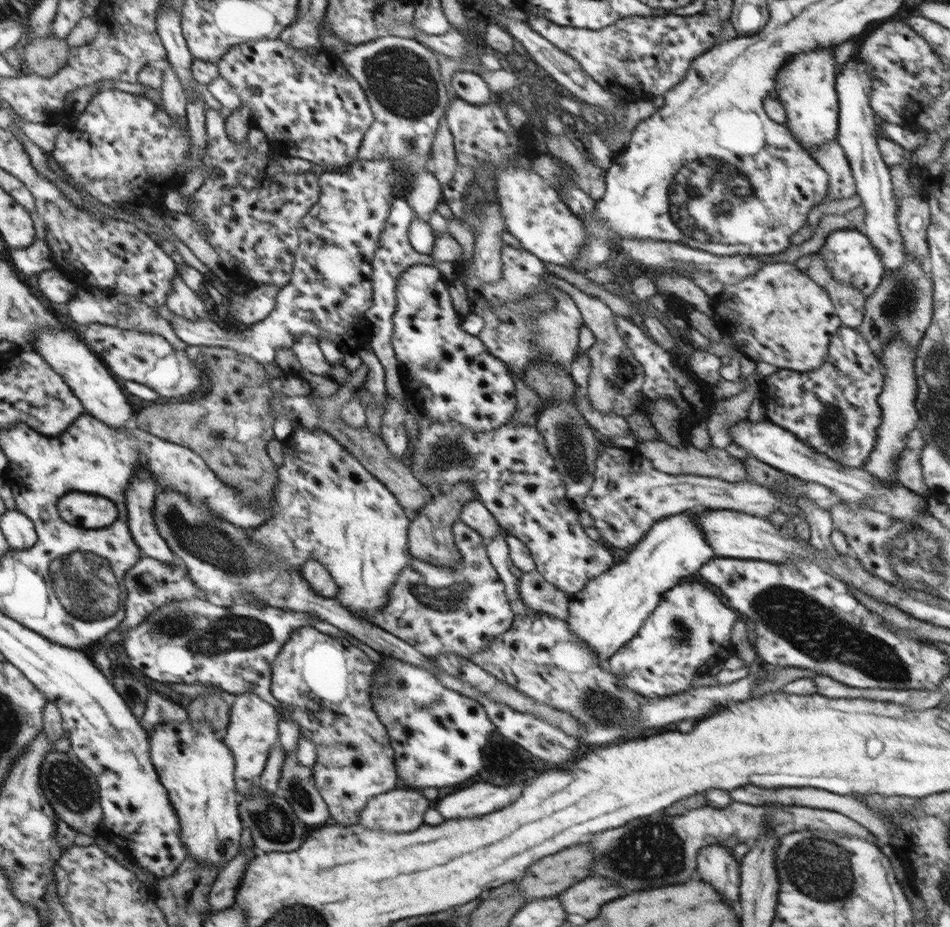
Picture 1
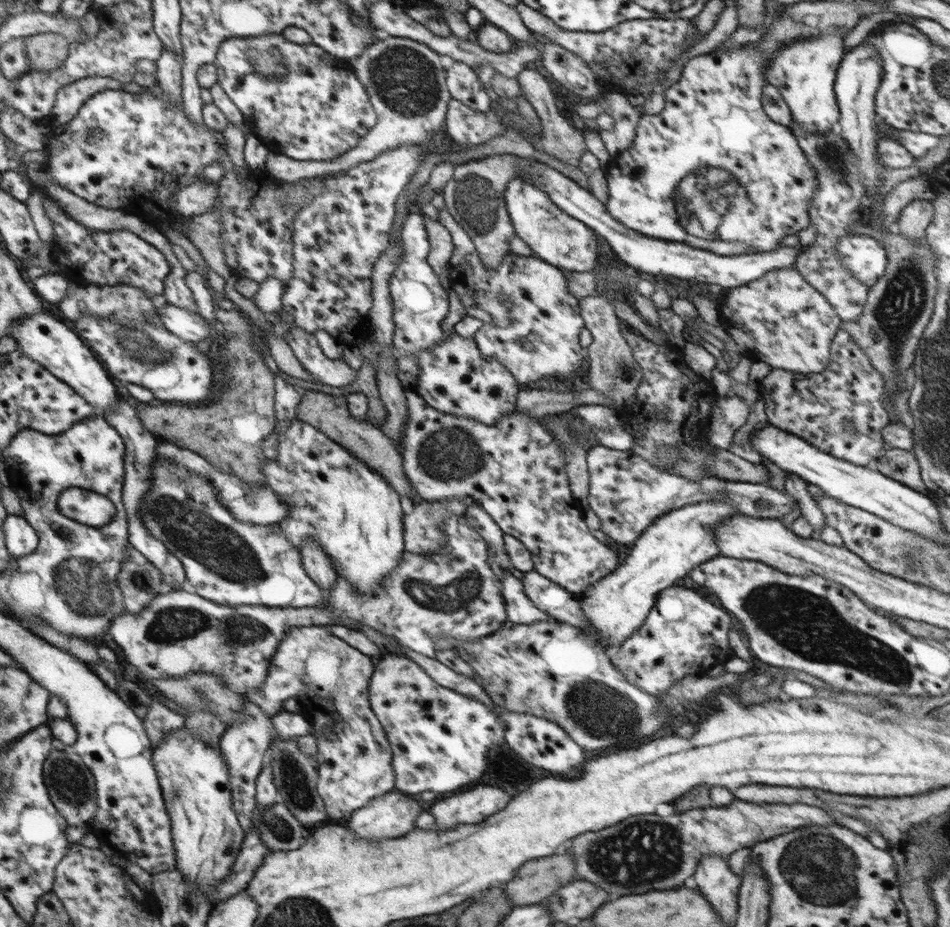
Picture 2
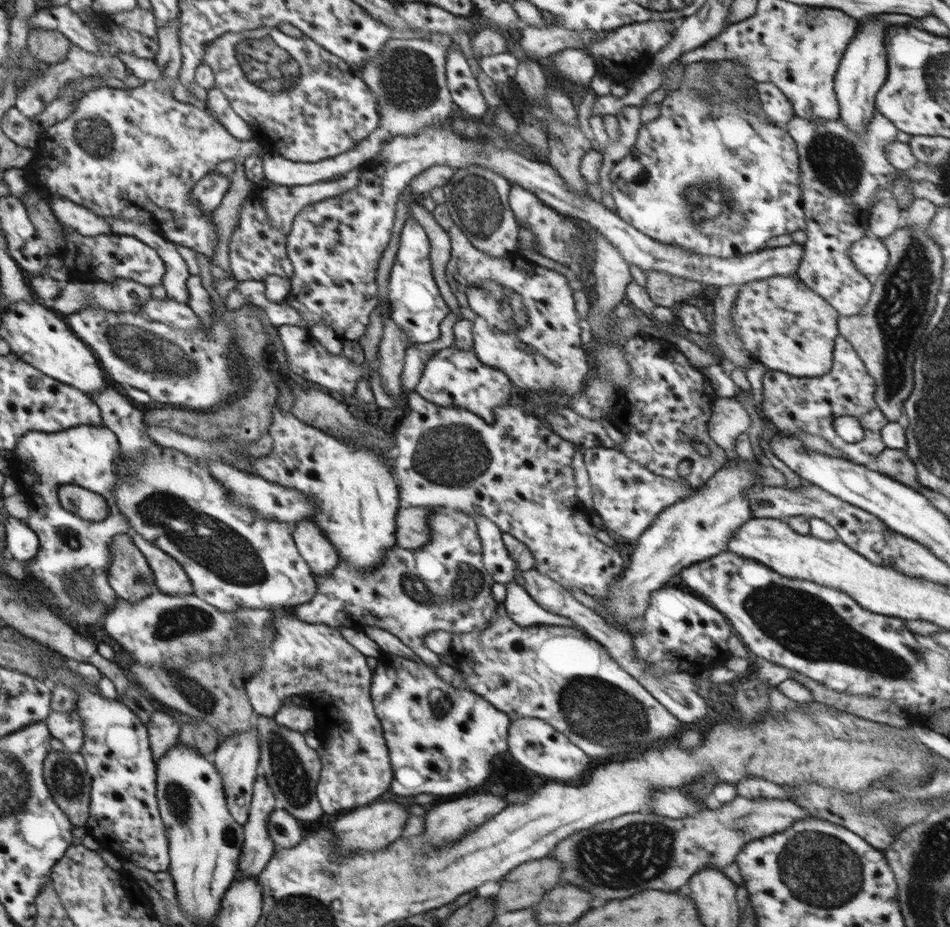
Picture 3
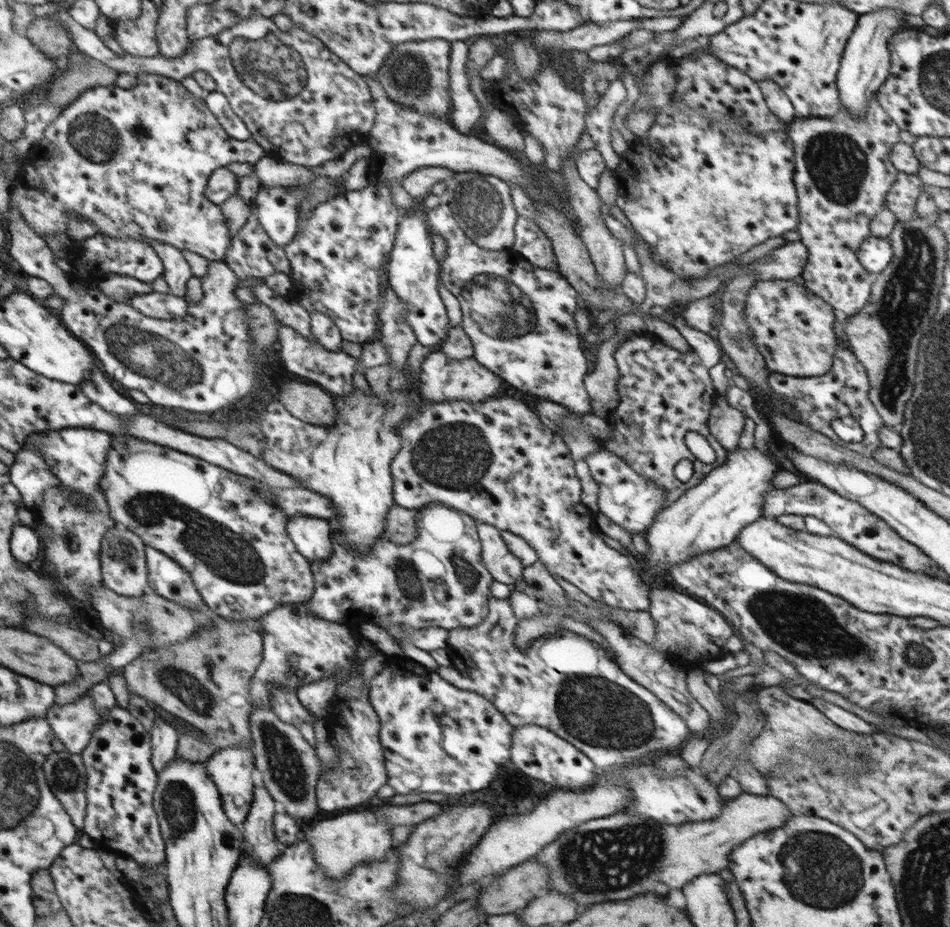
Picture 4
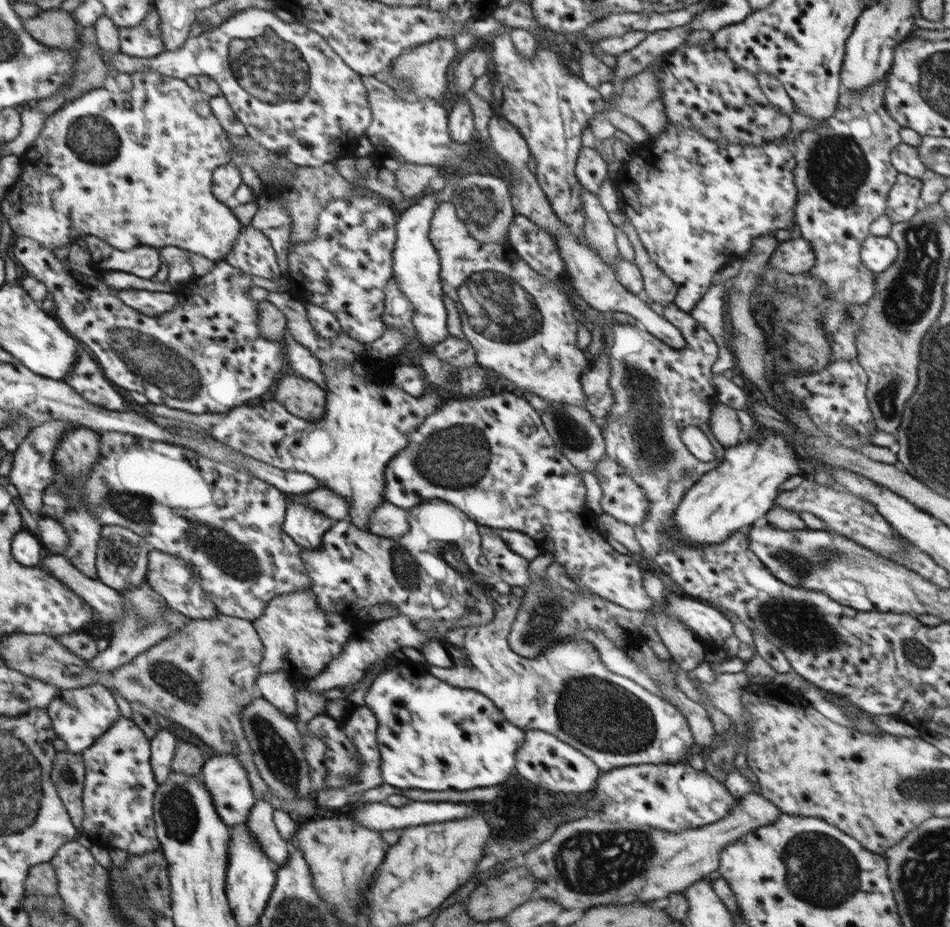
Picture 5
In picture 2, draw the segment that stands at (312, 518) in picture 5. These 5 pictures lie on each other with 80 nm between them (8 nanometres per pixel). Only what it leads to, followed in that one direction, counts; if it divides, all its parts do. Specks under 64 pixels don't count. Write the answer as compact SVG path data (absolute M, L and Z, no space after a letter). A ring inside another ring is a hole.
M306 538L300 548L301 563L305 568L306 574L324 591L330 590L337 581L337 572L323 551L323 548L313 540Z

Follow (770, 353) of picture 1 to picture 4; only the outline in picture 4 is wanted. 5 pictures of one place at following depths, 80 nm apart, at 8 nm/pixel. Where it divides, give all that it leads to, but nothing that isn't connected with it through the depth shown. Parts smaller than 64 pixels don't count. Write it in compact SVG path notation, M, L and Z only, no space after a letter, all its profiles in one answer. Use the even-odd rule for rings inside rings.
M758 279L746 297L743 318L772 373L810 377L826 374L832 368L838 346L834 323L839 314L803 284L801 279Z

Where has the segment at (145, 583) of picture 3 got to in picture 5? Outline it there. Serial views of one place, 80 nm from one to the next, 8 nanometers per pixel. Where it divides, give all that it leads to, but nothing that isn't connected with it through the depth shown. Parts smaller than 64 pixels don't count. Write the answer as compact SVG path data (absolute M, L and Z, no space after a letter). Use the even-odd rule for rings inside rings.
M103 525L97 544L98 579L106 586L119 591L141 586L147 578L148 553L150 545L139 535L123 526Z

